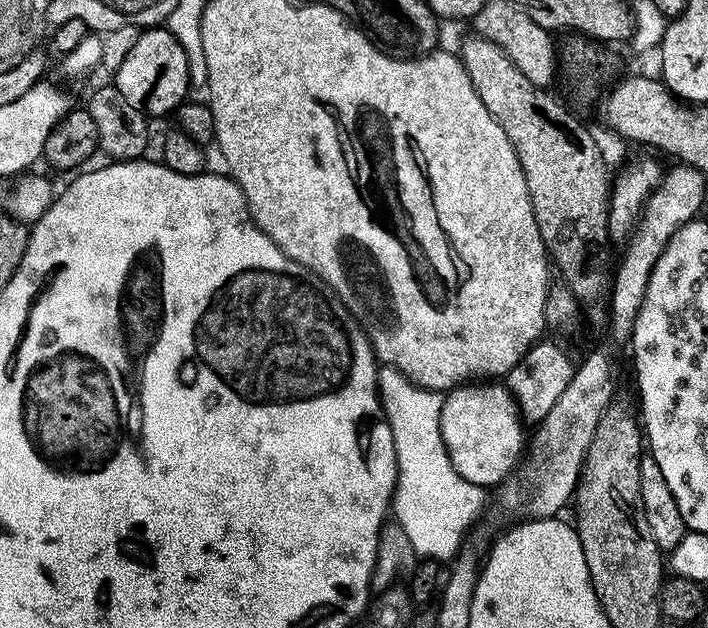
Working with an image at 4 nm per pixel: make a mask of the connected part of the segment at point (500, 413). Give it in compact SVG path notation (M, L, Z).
M468 382L444 396L440 411L442 442L454 470L471 484L499 486L512 475L526 452L523 427L516 400L503 383Z

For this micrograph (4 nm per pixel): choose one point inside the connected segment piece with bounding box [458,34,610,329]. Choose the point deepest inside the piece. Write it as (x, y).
(567, 178)

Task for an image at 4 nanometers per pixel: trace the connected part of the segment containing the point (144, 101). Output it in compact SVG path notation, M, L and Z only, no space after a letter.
M164 26L149 28L137 36L140 37L129 46L116 72L114 87L126 102L130 102L130 106L134 106L134 110L149 118L175 113L190 92L186 50L182 50L178 38L174 38L174 34Z

